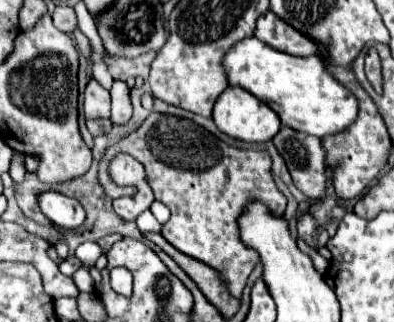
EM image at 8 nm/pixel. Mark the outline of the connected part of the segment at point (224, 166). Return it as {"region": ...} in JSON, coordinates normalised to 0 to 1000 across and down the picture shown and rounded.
{"region":[[[383,351],[348,407],[272,457],[251,500],[246,556],[287,621],[340,606],[338,578],[302,581],[274,547],[277,494],[297,475],[327,475],[358,494],[393,618],[434,649],[434,680],[414,699],[414,736],[459,786],[551,829],[586,916],[612,929],[612,904],[657,811],[657,786],[612,748],[602,686],[622,643],[647,624],[683,643],[693,668],[718,668],[728,637],[723,606],[688,556],[683,475],[586,457],[480,370]]]}

